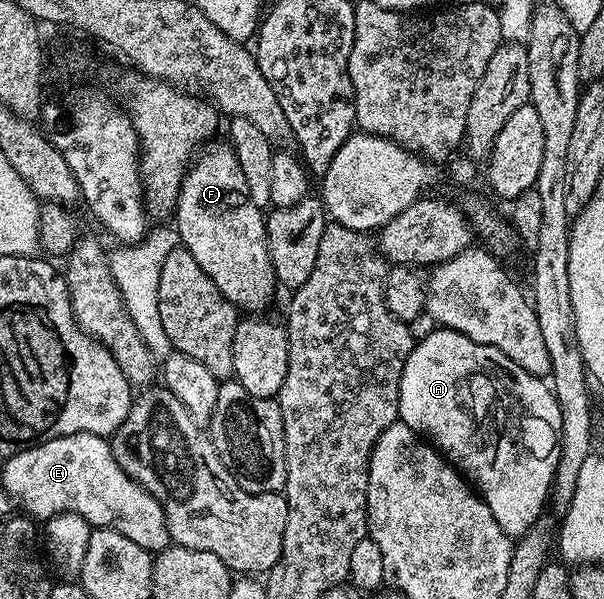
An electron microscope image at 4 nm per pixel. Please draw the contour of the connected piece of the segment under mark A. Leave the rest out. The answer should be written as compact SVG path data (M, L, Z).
M436 328L431 335L418 341L414 345L411 356L407 356L407 364L403 366L403 376L399 380L399 412L397 416L403 424L407 424L407 428L411 428L422 438L432 443L443 455L445 461L454 470L464 475L469 485L480 494L481 499L487 504L487 508L491 508L491 516L495 516L499 528L503 528L503 532L509 538L514 540L522 538L546 513L547 503L550 501L553 489L555 468L559 464L559 456L561 455L561 413L559 412L559 404L552 392L550 383L545 378L537 378L531 372L519 368L519 364L515 364L515 360L503 356L503 352L499 352L499 348L479 344L475 340L463 336L458 330Z

